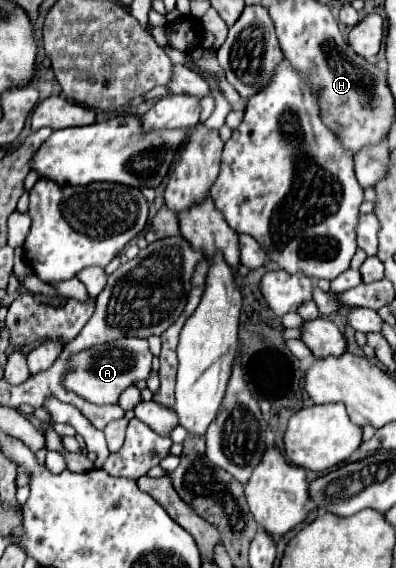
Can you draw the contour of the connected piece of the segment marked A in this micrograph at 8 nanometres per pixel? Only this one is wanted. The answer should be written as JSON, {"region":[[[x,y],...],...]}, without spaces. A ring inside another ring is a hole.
{"region":[[[121,337],[91,349],[83,349],[79,353],[73,353],[67,361],[69,371],[63,375],[63,387],[67,391],[77,393],[79,397],[87,399],[89,403],[95,405],[105,405],[105,403],[117,403],[119,393],[129,387],[133,381],[147,379],[151,371],[151,351],[147,339],[139,337]]]}

